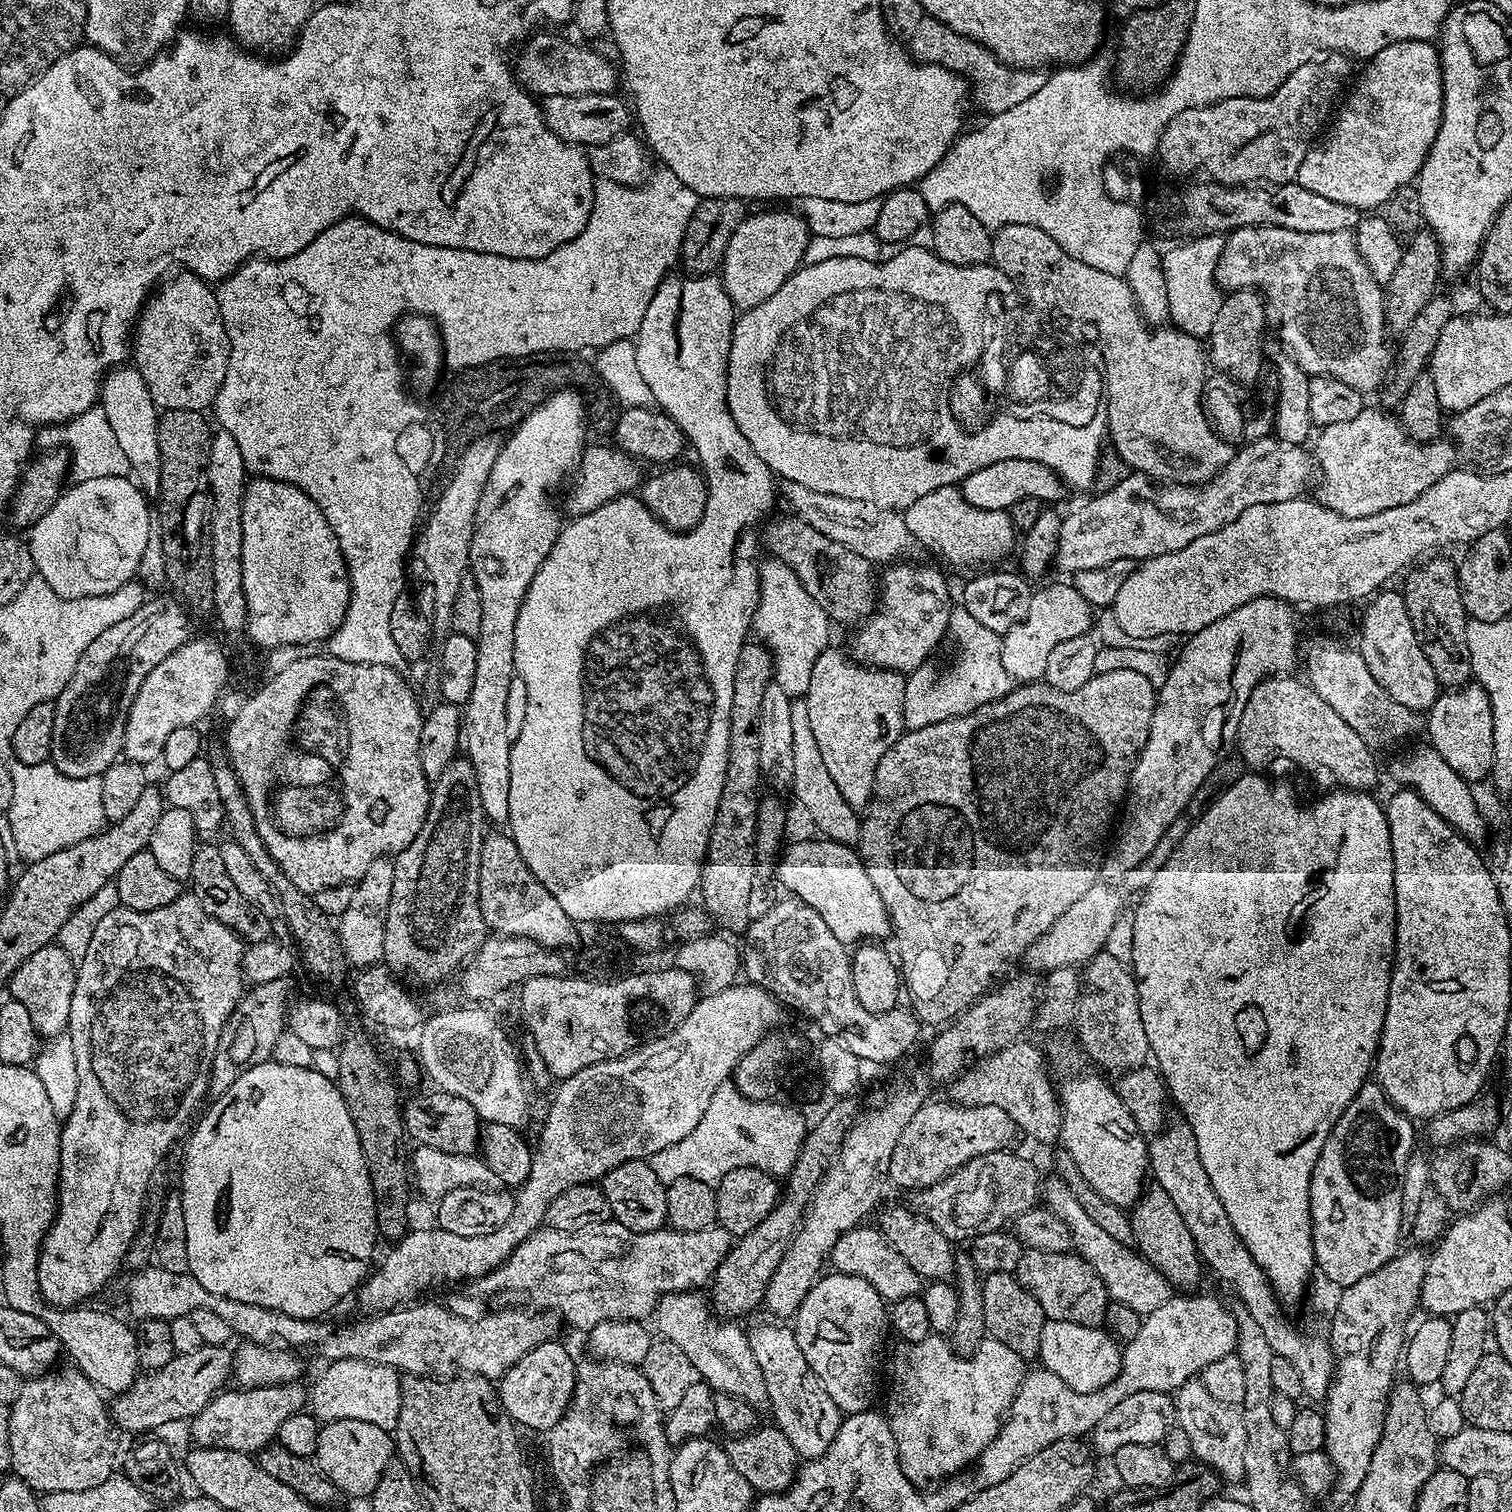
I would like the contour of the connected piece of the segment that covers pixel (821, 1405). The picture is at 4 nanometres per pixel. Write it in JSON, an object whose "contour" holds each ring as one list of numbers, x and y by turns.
{"contour":[[783,1323,760,1324,748,1332,750,1350,762,1366,762,1376,766,1378,768,1404,772,1408,775,1427,790,1438,797,1457,805,1461,817,1460,827,1452,840,1429,842,1413,840,1408,826,1394,822,1382,808,1368,806,1358,798,1347,798,1338,791,1327,783,1328]]}

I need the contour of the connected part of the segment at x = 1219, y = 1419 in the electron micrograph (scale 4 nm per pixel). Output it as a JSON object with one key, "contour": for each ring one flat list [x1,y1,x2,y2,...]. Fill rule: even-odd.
{"contour":[[1188,1380,1174,1393,1174,1420,1184,1431,1186,1439,1192,1443,1192,1452,1211,1471,1220,1477,1221,1481,1243,1481,1246,1470,1246,1426,1244,1414,1239,1407,1218,1402,1210,1390,1199,1380]]}

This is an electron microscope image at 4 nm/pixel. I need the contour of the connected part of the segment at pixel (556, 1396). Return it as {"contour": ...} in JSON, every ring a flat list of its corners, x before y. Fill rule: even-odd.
{"contour":[[549,1338,534,1350,530,1350,498,1381,502,1406,521,1429,533,1428,547,1434,562,1418,568,1403,572,1401,576,1385,577,1361,555,1339],[524,1427,524,1428,523,1428]]}

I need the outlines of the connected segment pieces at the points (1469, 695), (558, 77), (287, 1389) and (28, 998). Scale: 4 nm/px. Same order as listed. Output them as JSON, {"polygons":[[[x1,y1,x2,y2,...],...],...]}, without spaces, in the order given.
{"polygons":[[[1475,682,1460,688,1441,691,1426,713,1427,743,1442,756,1454,773,1476,786,1479,780,1488,780,1494,762,1494,718,1486,690]],[[537,31,531,38,525,39,522,44,524,49,516,64,514,60,515,78,527,92,543,98,558,94,606,94,617,91,618,68,615,63,612,65,602,53,584,44,575,44,564,36,551,36,544,31]],[[303,1383,271,1384,257,1388,237,1387,236,1392,221,1391,190,1421,197,1448,221,1448,249,1454,259,1453,276,1440,278,1430,286,1418,306,1408,306,1388]],[[50,943,42,950,30,954,30,958,26,958,26,962,22,962,18,970,14,970,6,989,7,995,22,1002,22,1006,30,1010,30,1019,33,1020,41,1037,58,1036,67,1029,77,967,77,964,67,956,66,950,62,950,55,943]]]}

